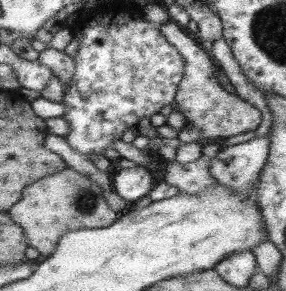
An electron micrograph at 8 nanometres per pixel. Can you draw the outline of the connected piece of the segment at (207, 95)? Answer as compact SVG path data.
M173 21L161 23L160 34L184 58L184 72L179 82L174 101L179 111L185 116L187 124L200 129L202 136L207 139L226 139L237 133L255 130L261 121L261 112L254 106L240 99L237 94L230 94L224 90L213 75L219 70L209 52L200 43L189 37L183 29Z

